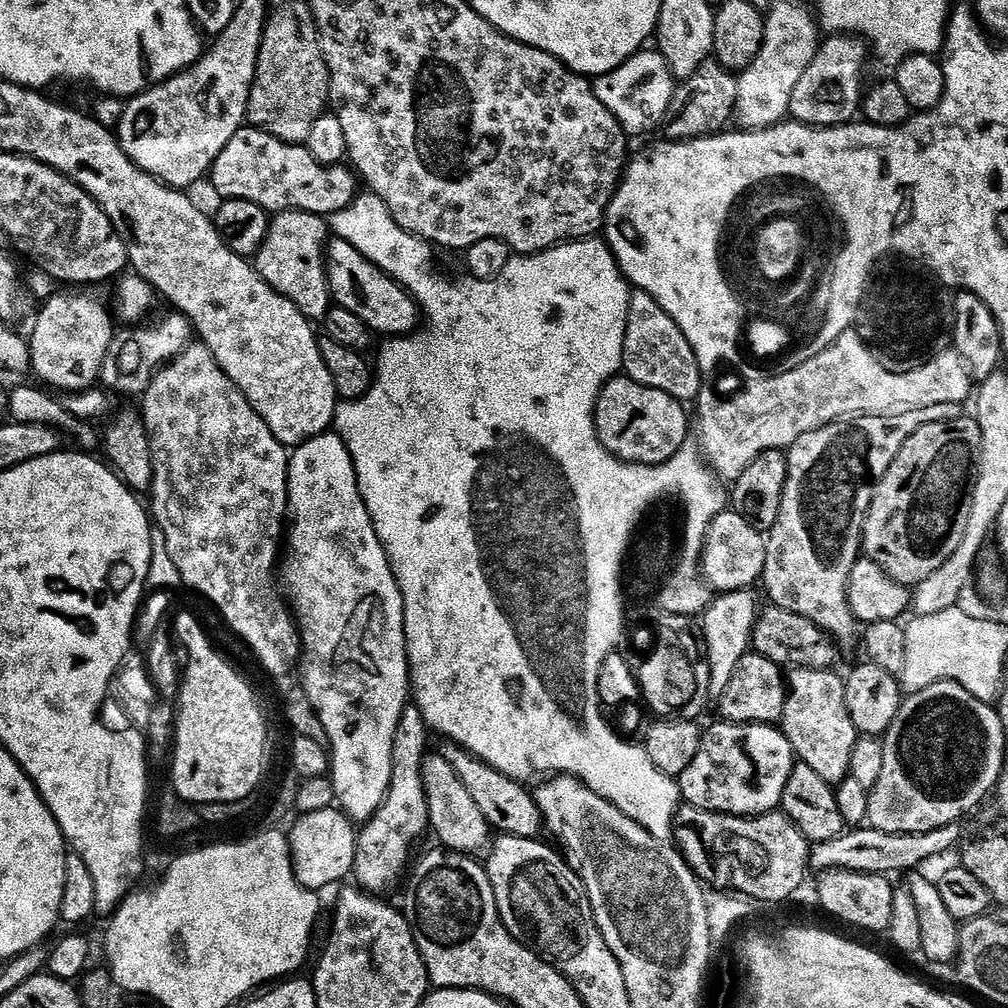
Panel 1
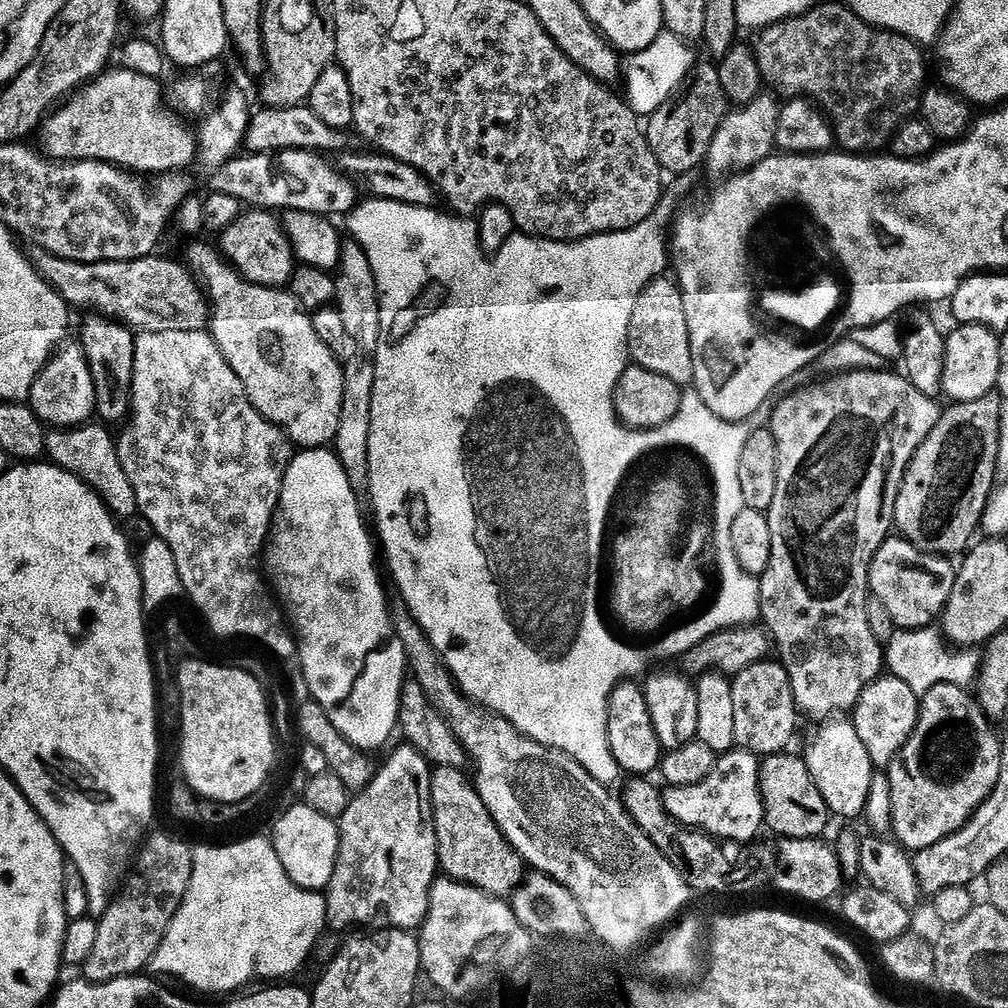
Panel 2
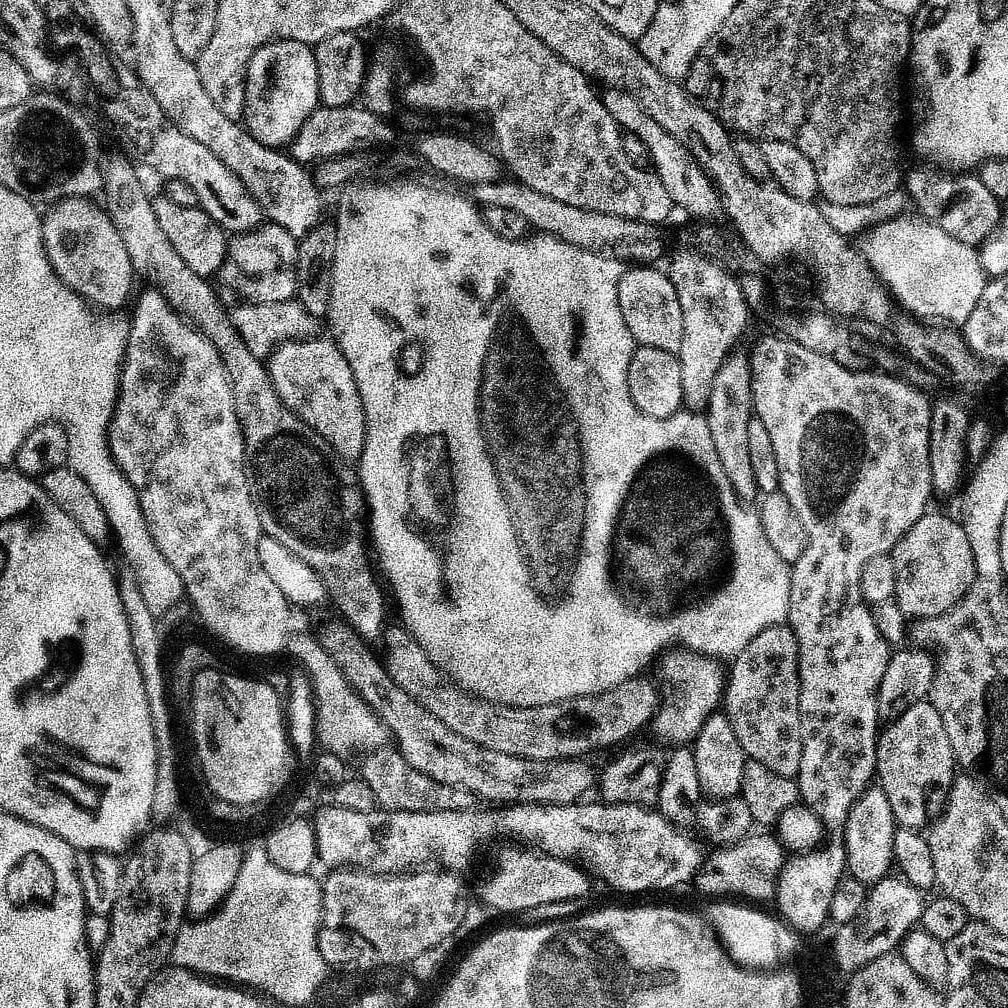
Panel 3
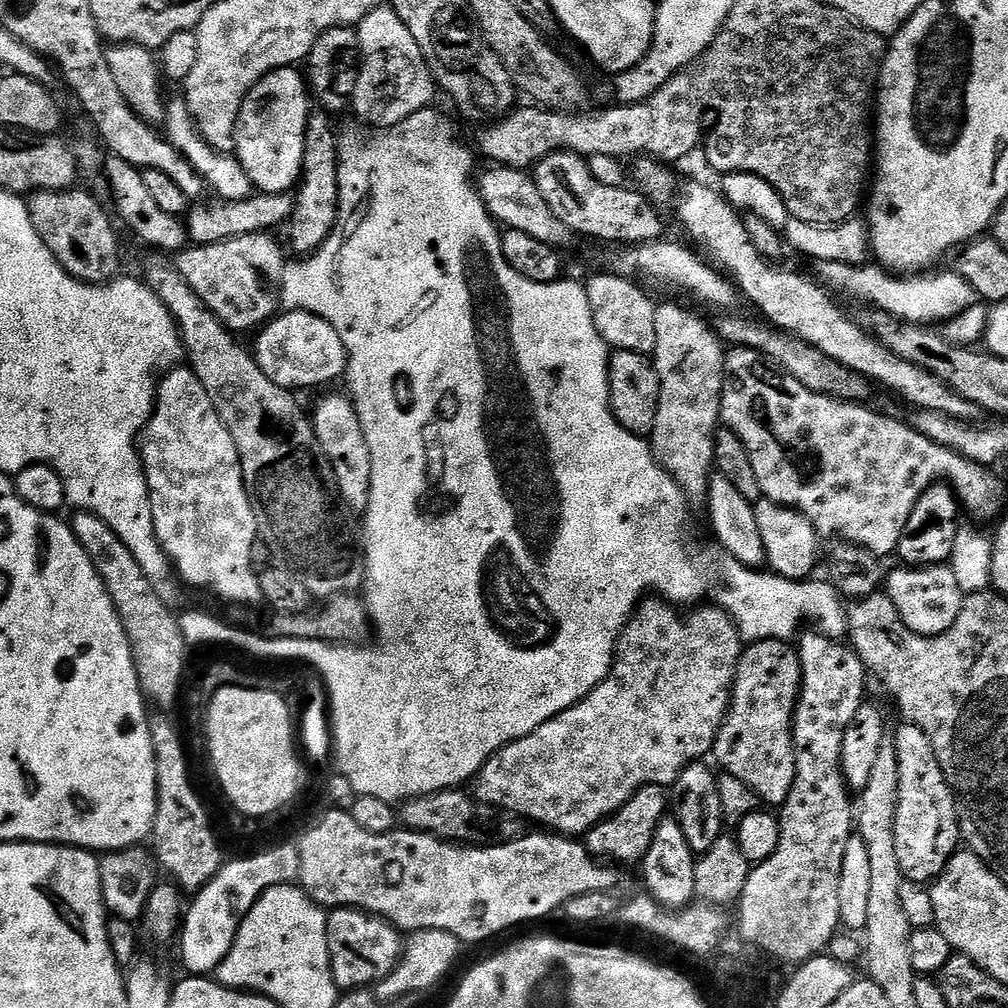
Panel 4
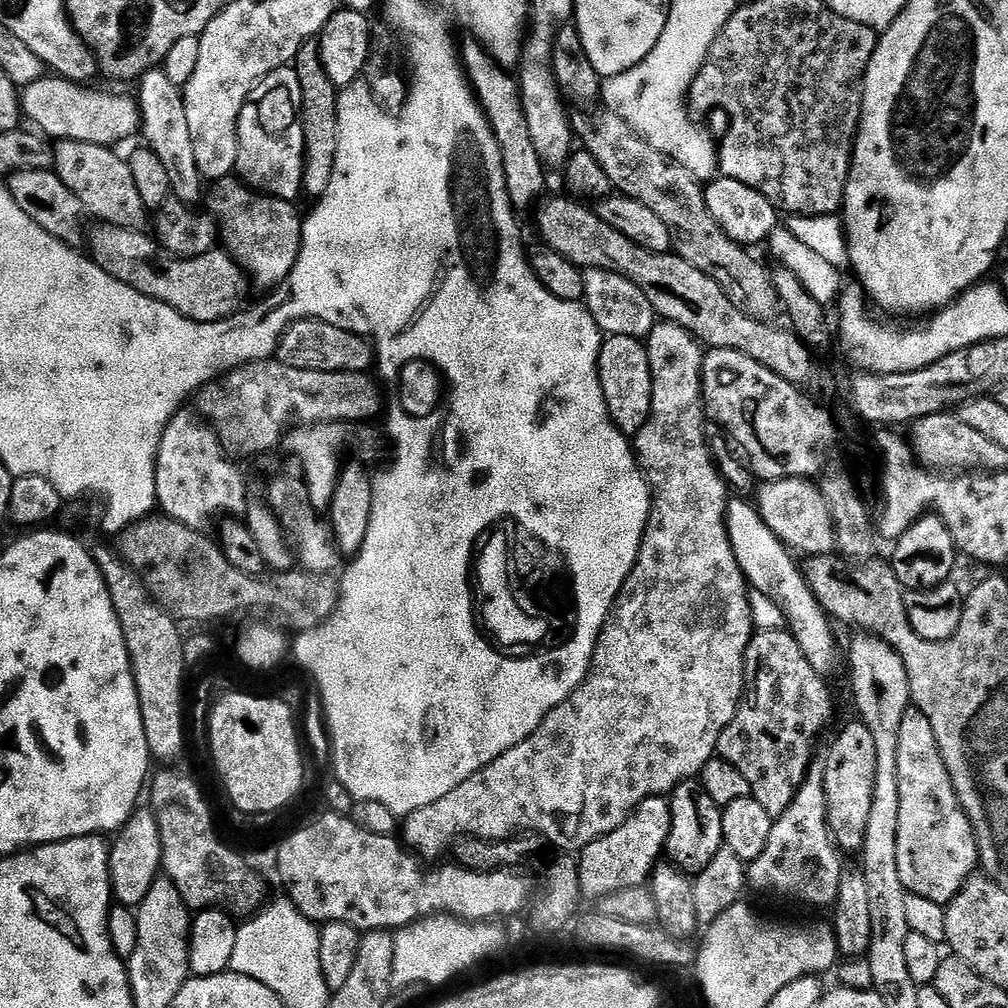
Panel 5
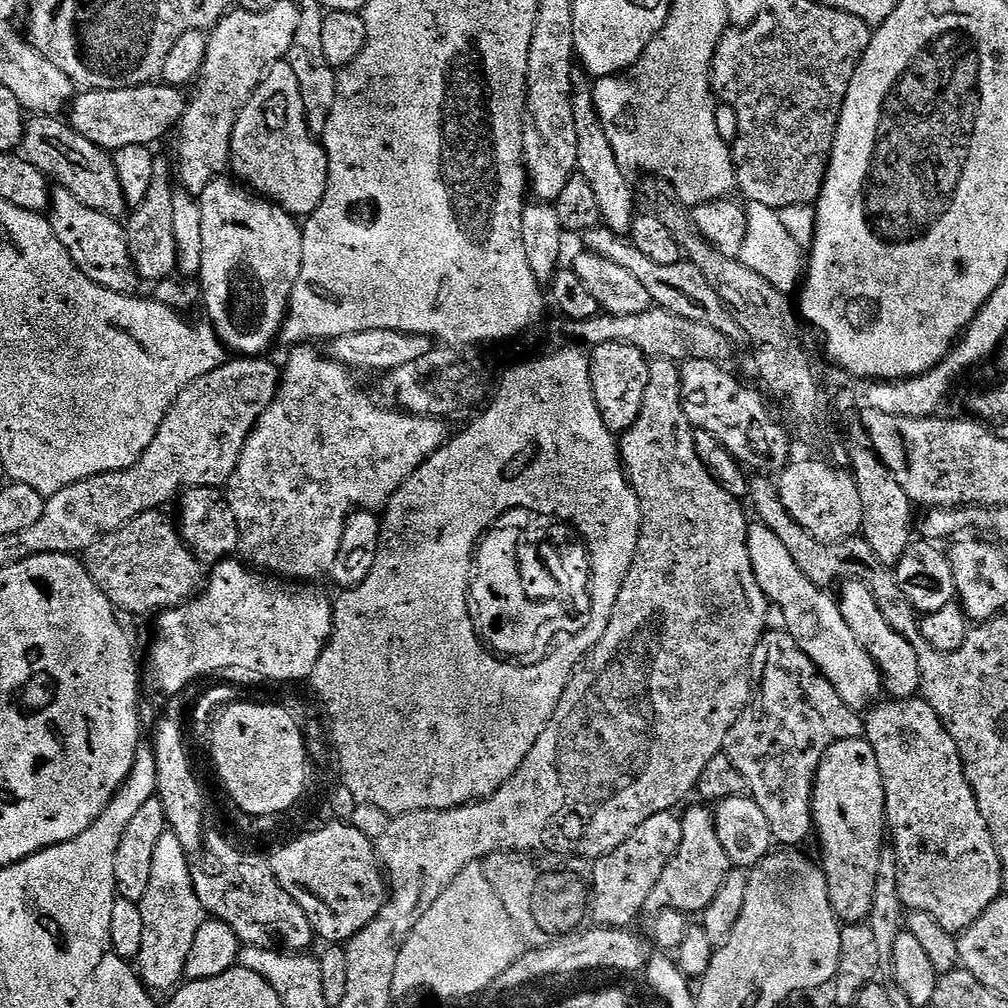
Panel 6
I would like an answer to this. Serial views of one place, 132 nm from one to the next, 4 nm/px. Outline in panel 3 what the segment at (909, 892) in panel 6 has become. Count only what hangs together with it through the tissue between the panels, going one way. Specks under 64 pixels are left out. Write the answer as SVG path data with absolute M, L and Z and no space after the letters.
M924 702L924 704L916 704L913 708L908 708L888 729L879 733L876 742L876 775L878 777L878 786L886 794L886 798L890 798L890 810L894 810L894 818L896 819L897 825L901 829L923 829L923 824L928 820L928 807L932 804L932 795L935 794L936 788L943 788L948 790L952 787L954 781L954 773L952 770L957 767L956 756L952 753L952 747L950 746L950 738L946 734L946 726L942 722L942 714L939 710L932 705L930 702Z

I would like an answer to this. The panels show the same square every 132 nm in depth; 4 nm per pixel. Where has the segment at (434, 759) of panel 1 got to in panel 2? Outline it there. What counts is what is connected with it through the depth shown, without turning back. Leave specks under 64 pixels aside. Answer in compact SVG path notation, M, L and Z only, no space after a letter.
M437 767L432 776L432 806L435 810L436 836L439 839L441 869L452 880L477 888L479 892L495 898L506 898L523 884L526 878L526 865L508 840L501 834L493 816L486 809L475 787L466 780L467 775L454 768Z

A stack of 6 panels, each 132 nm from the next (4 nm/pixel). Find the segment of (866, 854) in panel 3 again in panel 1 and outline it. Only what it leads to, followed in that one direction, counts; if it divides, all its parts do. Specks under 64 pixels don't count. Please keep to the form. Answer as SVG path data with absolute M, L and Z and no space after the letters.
M793 667L786 676L788 697L784 703L782 731L796 751L797 761L810 766L818 777L836 786L849 777L852 748L858 733L846 710L845 677L836 670Z

